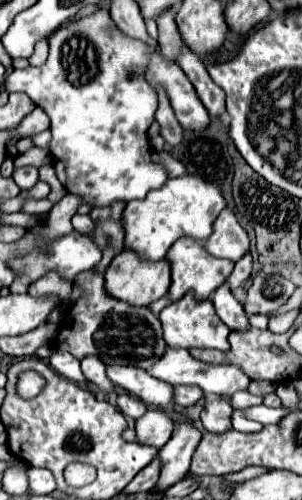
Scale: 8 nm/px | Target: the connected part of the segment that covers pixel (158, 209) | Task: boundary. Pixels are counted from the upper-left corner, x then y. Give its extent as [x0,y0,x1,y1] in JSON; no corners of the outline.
[122,174,226,260]

